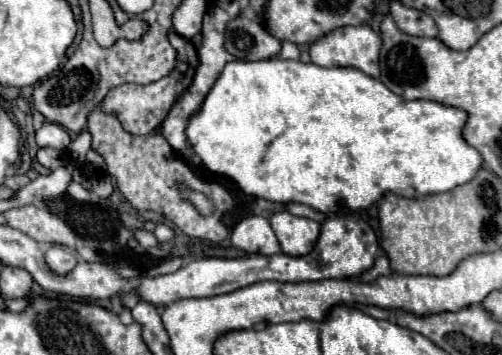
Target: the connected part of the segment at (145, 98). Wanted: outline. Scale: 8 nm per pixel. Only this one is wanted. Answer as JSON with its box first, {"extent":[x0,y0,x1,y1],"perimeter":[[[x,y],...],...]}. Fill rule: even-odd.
{"extent":[98,31,198,135],"perimeter":[[[174,31],[168,33],[168,41],[176,49],[176,65],[174,65],[174,69],[168,77],[162,77],[160,81],[154,81],[154,83],[148,83],[148,85],[118,85],[112,91],[108,91],[104,101],[98,105],[104,113],[116,115],[120,119],[120,123],[124,125],[124,131],[128,131],[128,133],[136,133],[136,135],[152,133],[164,121],[164,117],[166,117],[168,109],[172,107],[174,99],[192,83],[194,71],[198,67],[198,57],[196,57],[194,43],[180,37]]]}

